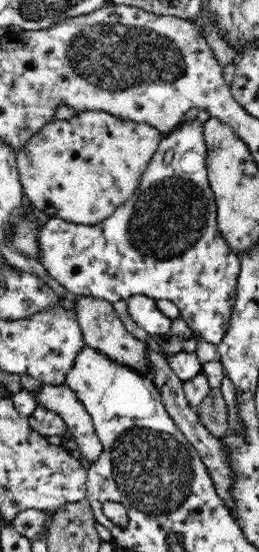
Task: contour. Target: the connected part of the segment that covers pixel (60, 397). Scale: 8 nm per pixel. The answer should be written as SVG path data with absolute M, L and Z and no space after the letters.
M42 383L37 393L32 393L38 407L52 410L66 423L67 429L78 444L78 451L85 464L98 460L103 450L102 443L95 433L92 417L80 402L76 393L66 386L52 386Z

